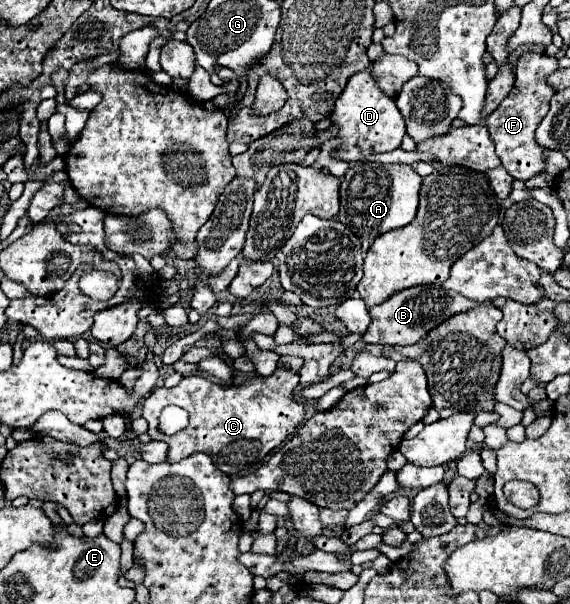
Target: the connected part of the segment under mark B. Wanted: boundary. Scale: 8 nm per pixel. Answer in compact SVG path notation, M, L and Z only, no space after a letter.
M416 285L390 295L384 303L378 303L368 309L372 323L368 331L362 335L366 343L382 343L382 345L412 345L422 339L432 327L442 323L454 313L468 311L476 303L456 295L456 291L448 291L442 285Z

